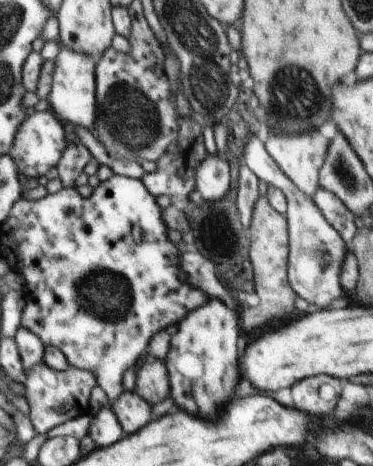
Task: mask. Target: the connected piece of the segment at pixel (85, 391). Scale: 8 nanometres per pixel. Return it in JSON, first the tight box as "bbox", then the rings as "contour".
{"bbox":[23,363,98,434],"contour":[[[38,363],[35,367],[32,367],[28,372],[26,372],[23,390],[24,396],[28,401],[30,407],[30,420],[38,434],[47,433],[48,430],[54,428],[55,426],[60,426],[72,418],[76,418],[82,414],[92,413],[92,408],[90,401],[92,400],[92,393],[94,388],[98,386],[96,375],[93,376],[92,371],[80,370],[79,368],[74,368],[69,366],[66,370],[57,371],[54,368],[50,368],[46,363]]]}

